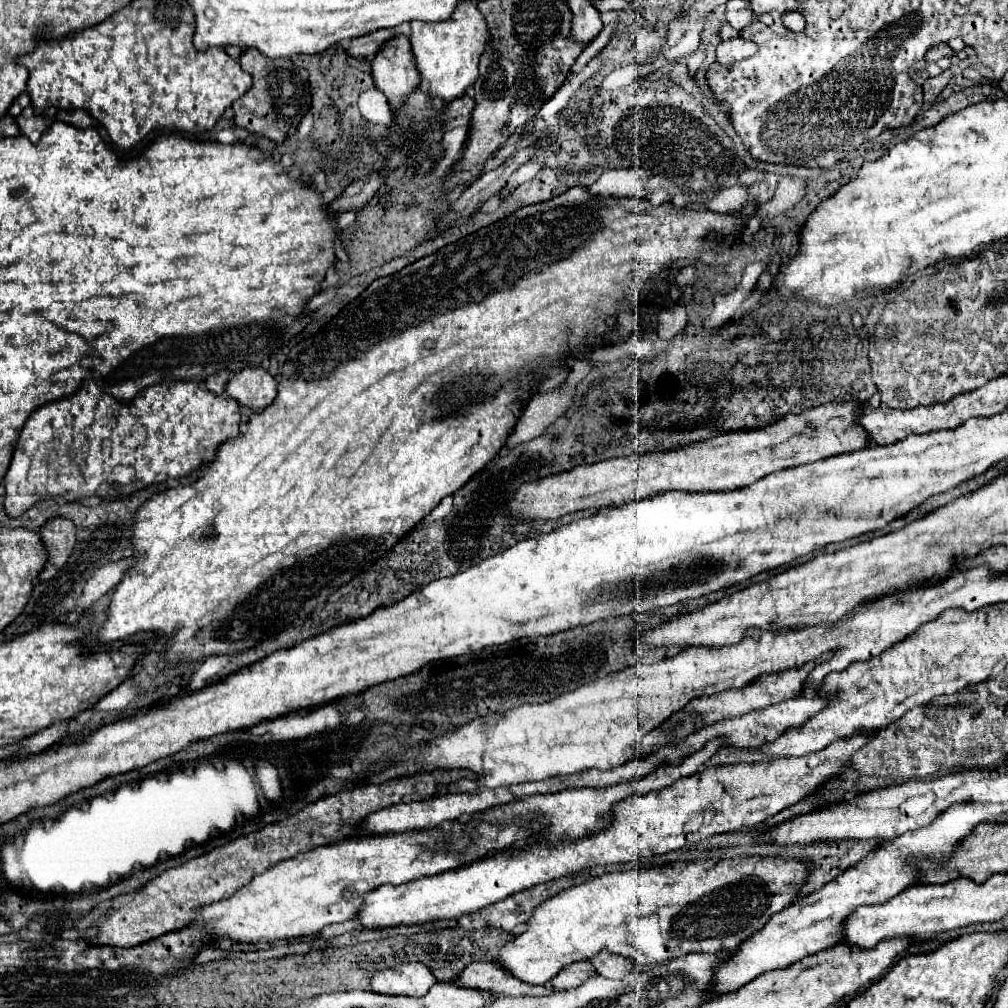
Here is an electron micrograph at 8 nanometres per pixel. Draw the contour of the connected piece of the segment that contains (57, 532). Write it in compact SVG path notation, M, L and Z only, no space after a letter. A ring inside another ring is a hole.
M52 517L42 525L40 539L46 545L48 563L62 569L76 543L76 527L66 517Z

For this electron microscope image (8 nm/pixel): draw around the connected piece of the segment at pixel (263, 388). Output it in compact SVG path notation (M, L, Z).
M244 369L226 383L226 395L252 411L262 411L276 399L276 381L264 369Z

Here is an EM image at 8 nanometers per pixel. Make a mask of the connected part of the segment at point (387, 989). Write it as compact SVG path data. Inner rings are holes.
M406 963L400 967L378 971L372 979L372 991L382 995L422 997L436 983L436 977L422 963Z

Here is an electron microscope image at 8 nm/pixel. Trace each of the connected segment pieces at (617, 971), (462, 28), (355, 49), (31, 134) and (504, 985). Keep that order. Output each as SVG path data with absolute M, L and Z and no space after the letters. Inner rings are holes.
M598 953L594 959L590 959L590 963L594 965L594 969L608 979L624 979L634 971L634 961L624 959L620 955L612 955L612 953Z
M458 1L452 17L446 21L414 21L410 43L416 57L416 67L422 79L430 85L428 93L444 101L452 101L464 95L466 87L470 87L478 77L478 61L486 49L488 39L488 25L474 1Z
M378 29L374 33L368 33L364 37L356 37L350 39L350 43L346 45L346 53L350 57L362 57L362 59L372 59L376 49L380 49L380 45L384 41L388 41L390 37L398 35L396 29Z
M28 105L26 109L22 109L22 113L16 117L16 123L20 127L20 131L32 141L32 143L38 143L42 131L38 131L36 127L36 115L34 115L34 109Z
M472 963L470 969L466 969L456 985L462 987L472 987L472 989L482 989L482 991L492 991L496 995L530 995L530 997L540 997L540 995L550 995L552 989L546 985L526 985L524 981L518 981L514 975L510 975L502 965L498 963Z

